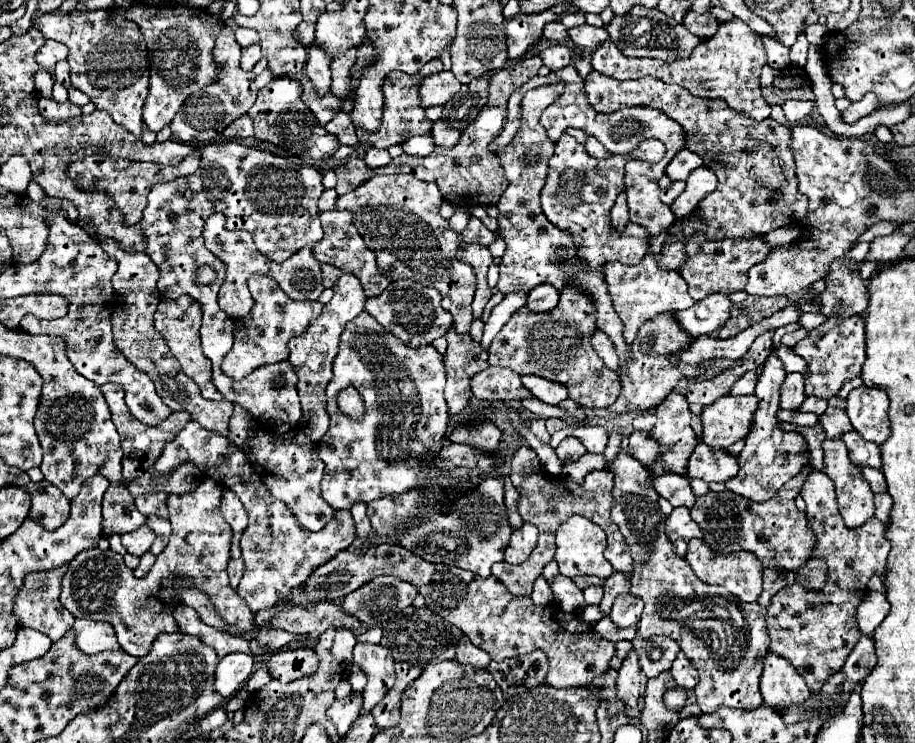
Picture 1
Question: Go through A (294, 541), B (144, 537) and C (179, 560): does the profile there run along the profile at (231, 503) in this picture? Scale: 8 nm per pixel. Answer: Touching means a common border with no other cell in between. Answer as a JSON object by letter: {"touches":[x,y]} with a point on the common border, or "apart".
{"A":{"touches":[247,516]},"B":"apart","C":{"touches":[227,522]}}

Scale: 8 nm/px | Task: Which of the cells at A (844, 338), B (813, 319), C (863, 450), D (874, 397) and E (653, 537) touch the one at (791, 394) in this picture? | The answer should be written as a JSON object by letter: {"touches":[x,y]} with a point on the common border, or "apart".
{"A":{"touches":[804,386]},"B":"apart","C":"apart","D":"apart","E":"apart"}

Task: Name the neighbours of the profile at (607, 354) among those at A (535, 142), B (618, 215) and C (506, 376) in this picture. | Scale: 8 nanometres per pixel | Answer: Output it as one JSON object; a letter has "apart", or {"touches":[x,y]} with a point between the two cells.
{"A":{"touches":[612,345]},"B":"apart","C":"apart"}

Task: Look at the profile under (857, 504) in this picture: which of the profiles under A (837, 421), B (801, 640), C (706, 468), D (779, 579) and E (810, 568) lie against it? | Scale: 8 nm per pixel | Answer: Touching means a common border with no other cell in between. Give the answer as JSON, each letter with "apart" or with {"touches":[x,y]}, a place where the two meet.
{"A":{"touches":[834,438]},"B":{"touches":[838,505]},"C":"apart","D":"apart","E":"apart"}

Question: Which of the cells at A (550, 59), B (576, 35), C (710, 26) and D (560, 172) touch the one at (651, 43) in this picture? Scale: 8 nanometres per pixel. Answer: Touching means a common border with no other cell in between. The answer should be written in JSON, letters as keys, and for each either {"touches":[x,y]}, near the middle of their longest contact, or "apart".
{"A":"apart","B":{"touches":[607,32]},"C":{"touches":[692,32]},"D":"apart"}

